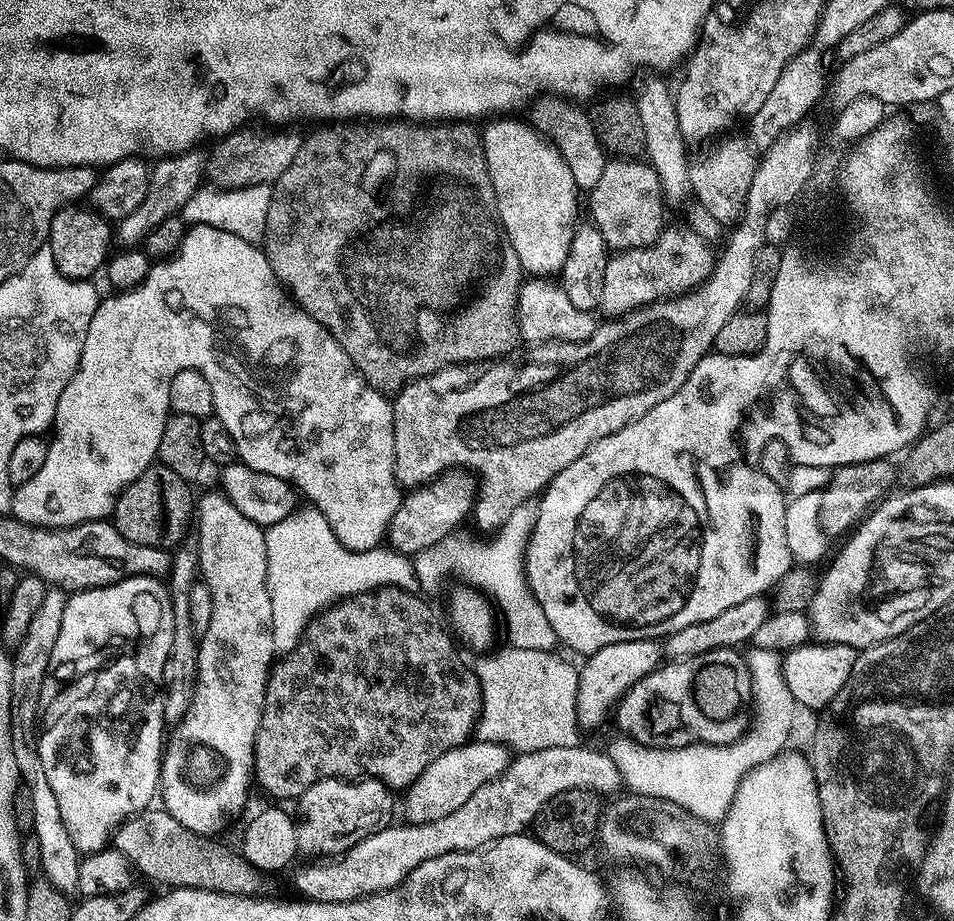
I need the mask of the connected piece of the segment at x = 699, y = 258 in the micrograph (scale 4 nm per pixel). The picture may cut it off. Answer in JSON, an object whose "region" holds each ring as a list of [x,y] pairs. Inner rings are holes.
{"region":[[[688,226],[682,228],[665,227],[660,237],[645,248],[627,248],[609,255],[606,266],[606,282],[602,282],[602,302],[599,311],[608,318],[627,316],[635,308],[645,308],[647,304],[654,304],[657,300],[667,300],[673,296],[683,296],[686,292],[693,292],[696,287],[710,278],[712,267],[716,265],[713,245],[706,243]]]}

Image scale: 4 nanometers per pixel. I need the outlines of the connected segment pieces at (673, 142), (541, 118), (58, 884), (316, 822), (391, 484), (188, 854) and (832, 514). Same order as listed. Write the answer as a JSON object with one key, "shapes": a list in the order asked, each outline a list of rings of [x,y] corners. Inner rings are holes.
{"shapes":[[[[652,80],[641,90],[640,96],[635,97],[635,102],[638,106],[638,118],[642,118],[642,130],[646,130],[644,151],[653,170],[658,174],[658,182],[661,190],[664,191],[665,201],[669,205],[680,203],[683,205],[693,195],[692,164],[690,159],[688,160],[689,145],[684,143],[682,134],[678,130],[678,114],[673,89],[667,88],[660,80]]],[[[545,94],[532,101],[526,112],[526,120],[549,144],[556,147],[566,166],[570,166],[570,174],[574,174],[577,189],[590,190],[598,186],[602,170],[606,170],[609,157],[594,134],[591,115],[580,108],[583,107],[579,103],[565,100],[562,96]]],[[[49,587],[46,598],[42,598],[42,606],[34,613],[30,622],[30,630],[26,630],[26,638],[14,650],[11,657],[12,673],[10,674],[10,742],[14,750],[14,758],[18,761],[18,770],[23,787],[28,788],[34,801],[34,826],[31,835],[36,836],[36,852],[40,855],[40,868],[43,879],[49,880],[59,892],[72,894],[78,888],[78,866],[82,853],[70,842],[70,833],[66,831],[66,822],[62,822],[62,813],[58,811],[58,802],[54,798],[54,790],[50,790],[50,782],[46,778],[46,770],[42,770],[42,758],[38,743],[38,717],[42,712],[40,691],[44,688],[44,675],[50,672],[48,663],[50,654],[54,654],[54,642],[58,642],[58,630],[62,626],[62,610],[66,610],[69,593]]],[[[367,778],[319,780],[298,798],[294,819],[297,853],[308,858],[335,858],[349,852],[362,838],[389,827],[392,820],[393,789],[381,780]]],[[[193,224],[187,229],[180,248],[168,259],[161,259],[159,262],[153,263],[152,268],[146,274],[146,278],[137,288],[130,289],[129,292],[116,292],[112,296],[105,295],[101,299],[100,304],[94,310],[94,318],[90,318],[90,330],[86,330],[86,342],[82,346],[82,358],[78,362],[78,370],[74,374],[74,378],[70,378],[70,382],[66,386],[66,390],[62,390],[62,398],[58,398],[58,410],[52,419],[50,429],[51,440],[46,450],[46,462],[42,462],[42,467],[38,469],[38,474],[34,474],[34,478],[30,478],[30,482],[22,482],[15,485],[12,493],[12,511],[11,515],[21,520],[24,524],[33,524],[39,528],[72,528],[75,524],[85,524],[91,520],[108,520],[113,510],[116,508],[116,500],[122,494],[122,490],[126,490],[126,486],[130,486],[130,482],[134,482],[134,478],[139,476],[151,466],[157,463],[158,442],[162,442],[162,430],[165,422],[168,421],[170,409],[168,406],[168,395],[170,394],[170,382],[174,378],[174,374],[178,374],[187,368],[196,368],[199,372],[205,374],[213,374],[212,372],[220,372],[220,384],[218,380],[218,408],[220,421],[226,426],[226,430],[230,430],[230,434],[236,443],[239,463],[246,465],[248,468],[258,470],[262,474],[274,474],[274,478],[282,478],[288,484],[296,489],[301,497],[304,496],[305,501],[311,502],[318,511],[326,518],[326,522],[330,522],[330,530],[334,530],[334,534],[338,538],[338,542],[342,546],[346,546],[355,552],[365,552],[371,548],[377,547],[385,539],[390,522],[394,518],[394,514],[398,510],[402,499],[402,488],[396,478],[396,467],[394,466],[394,414],[392,413],[392,400],[383,392],[379,392],[377,388],[372,388],[365,382],[364,377],[360,375],[360,371],[354,366],[354,362],[350,362],[350,358],[346,354],[346,350],[342,350],[342,346],[337,340],[330,335],[324,327],[318,322],[314,322],[314,318],[310,318],[310,314],[306,314],[301,310],[300,305],[295,303],[291,296],[288,295],[285,287],[281,284],[280,279],[274,274],[274,270],[270,266],[270,262],[266,258],[263,247],[247,244],[242,242],[242,238],[238,238],[238,234],[226,234],[226,230],[218,230],[214,226],[202,226],[201,224]]],[[[149,806],[143,812],[137,812],[131,816],[125,824],[120,825],[114,837],[114,846],[126,858],[130,858],[133,869],[152,880],[164,884],[168,888],[197,888],[198,890],[214,890],[222,894],[242,894],[243,896],[255,896],[261,891],[265,877],[246,857],[243,851],[227,848],[219,844],[219,839],[211,836],[203,836],[194,830],[186,830],[178,818],[174,818],[169,812],[160,806]]],[[[888,458],[867,460],[857,464],[842,464],[833,471],[828,484],[818,492],[818,526],[826,537],[843,537],[849,533],[865,513],[892,490],[892,484],[894,486],[898,480],[898,468],[892,462]]]]}

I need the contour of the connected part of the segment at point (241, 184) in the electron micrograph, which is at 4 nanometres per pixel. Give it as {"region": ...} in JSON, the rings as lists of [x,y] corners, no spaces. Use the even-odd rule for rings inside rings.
{"region":[[[237,130],[231,132],[229,136],[219,137],[216,144],[209,152],[206,152],[206,180],[209,185],[221,190],[226,188],[245,188],[246,186],[258,186],[259,184],[273,185],[278,178],[282,178],[282,173],[286,171],[286,166],[294,162],[294,154],[298,154],[298,146],[301,137],[291,136],[288,130],[268,130],[265,136],[259,136],[256,132],[244,132],[248,130]]]}

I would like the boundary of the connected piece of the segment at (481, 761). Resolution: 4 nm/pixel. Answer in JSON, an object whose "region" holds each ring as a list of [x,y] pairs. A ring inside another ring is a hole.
{"region":[[[476,738],[467,744],[458,746],[454,750],[446,750],[426,770],[422,770],[420,775],[410,787],[406,789],[408,796],[404,800],[404,812],[407,823],[425,824],[434,822],[438,818],[446,818],[446,814],[451,814],[453,810],[458,810],[474,790],[481,788],[486,782],[501,776],[510,763],[509,749],[503,744],[486,742]]]}

